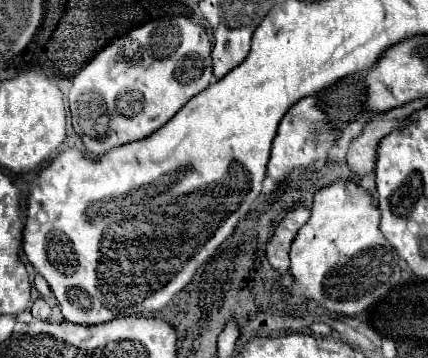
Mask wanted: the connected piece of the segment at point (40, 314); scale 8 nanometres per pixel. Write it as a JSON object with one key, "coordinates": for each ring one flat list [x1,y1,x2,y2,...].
{"coordinates":[[37,297,31,305,31,313,35,319,49,319,51,317,51,307,43,297]]}

